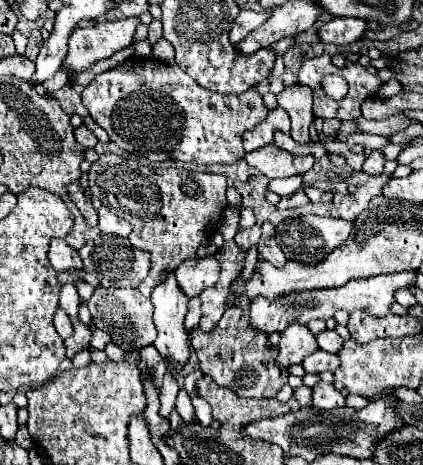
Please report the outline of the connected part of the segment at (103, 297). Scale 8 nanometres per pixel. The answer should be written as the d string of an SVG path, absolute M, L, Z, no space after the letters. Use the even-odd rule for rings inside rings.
M95 288L93 298L89 300L89 310L91 316L97 324L97 328L109 330L113 336L113 344L117 344L123 350L141 350L149 344L153 344L157 330L153 324L153 306L151 300L141 296L139 290L117 290L117 288ZM111 294L115 294L115 298L109 298Z

